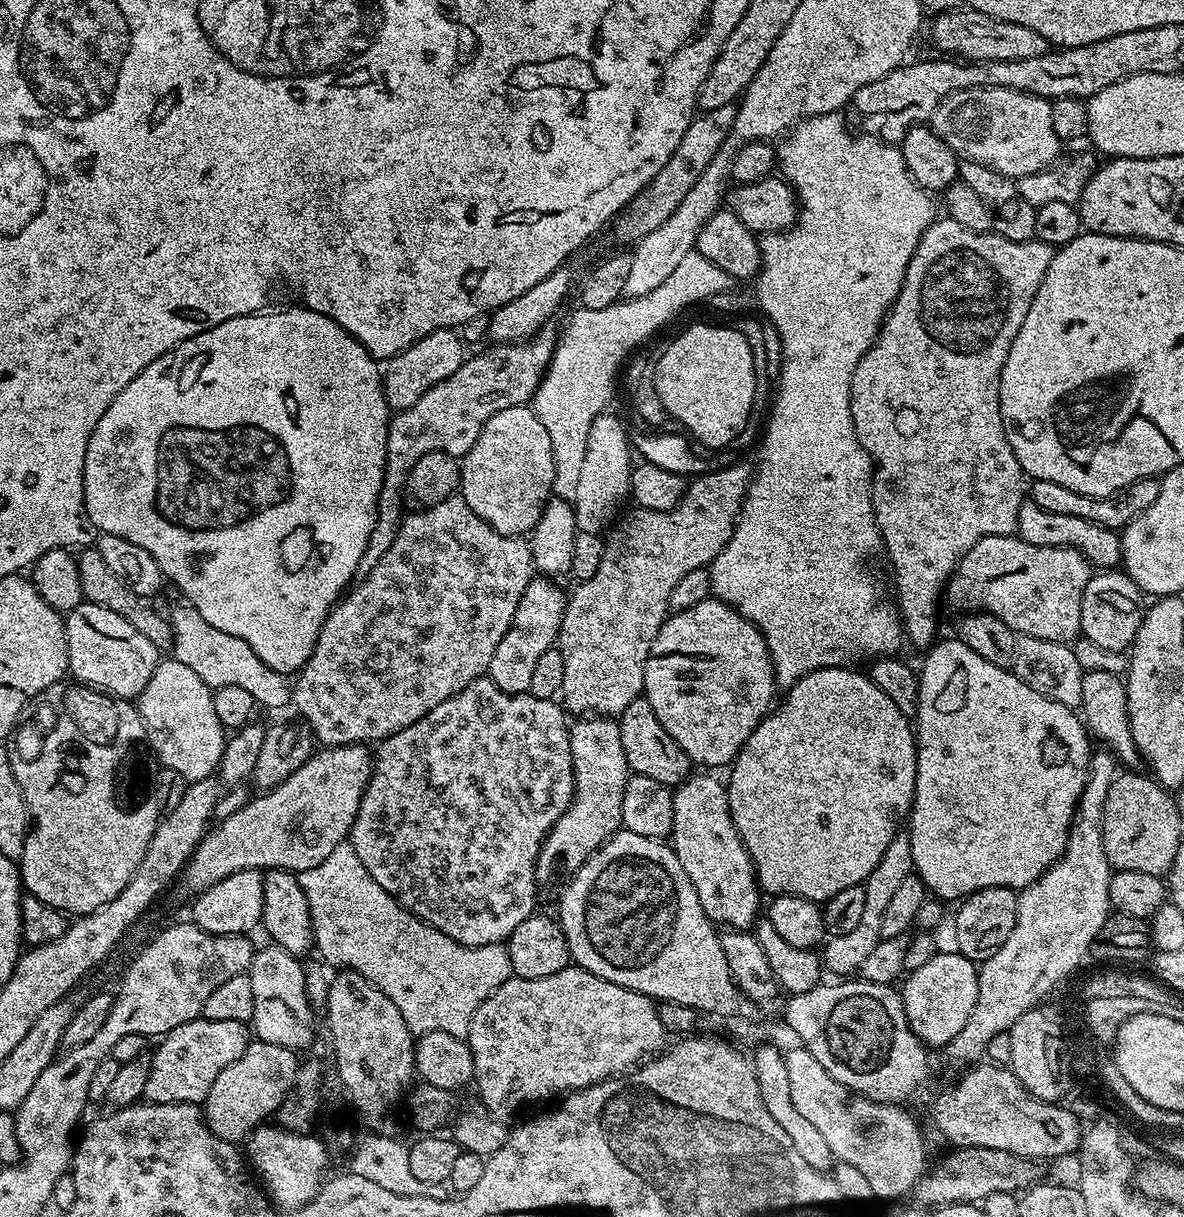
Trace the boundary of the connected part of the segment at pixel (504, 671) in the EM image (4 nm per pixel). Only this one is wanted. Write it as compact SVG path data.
M533 578L528 581L526 590L518 602L518 610L514 610L514 622L510 630L502 634L502 642L498 642L494 658L490 658L486 675L498 686L498 690L509 692L512 696L528 692L530 678L534 678L538 658L542 658L542 654L546 654L546 650L550 650L557 643L562 626L566 592L556 584L559 583L552 578Z

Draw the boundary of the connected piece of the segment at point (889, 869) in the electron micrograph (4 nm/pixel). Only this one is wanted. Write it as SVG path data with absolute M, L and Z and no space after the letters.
M898 834L886 846L886 854L882 854L882 862L874 866L874 870L864 881L866 890L866 903L862 919L858 922L858 927L849 930L847 934L828 936L822 948L822 968L825 973L833 972L833 977L848 978L859 973L862 962L866 962L866 957L881 942L880 931L882 930L882 917L886 915L888 903L891 902L898 886L907 876L913 875L912 851L910 850L910 838L906 834Z

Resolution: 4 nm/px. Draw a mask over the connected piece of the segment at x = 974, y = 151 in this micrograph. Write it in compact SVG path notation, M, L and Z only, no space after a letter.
M968 88L952 92L932 112L930 127L956 152L957 157L990 166L1015 180L1048 169L1061 155L1062 142L1054 132L1051 101L1012 88Z

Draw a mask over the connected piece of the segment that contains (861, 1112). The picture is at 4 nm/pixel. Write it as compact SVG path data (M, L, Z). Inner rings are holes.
M795 1047L787 1049L784 1061L790 1070L790 1098L794 1098L798 1112L818 1129L818 1134L822 1134L823 1140L830 1145L832 1155L839 1163L855 1166L870 1181L870 1190L877 1201L896 1200L907 1192L909 1195L930 1167L928 1144L915 1118L899 1103L880 1104L876 1100L856 1095L842 1082L830 1078L830 1074L822 1070L822 1062L818 1062L818 1058L814 1058L814 1054L810 1054L807 1048Z

